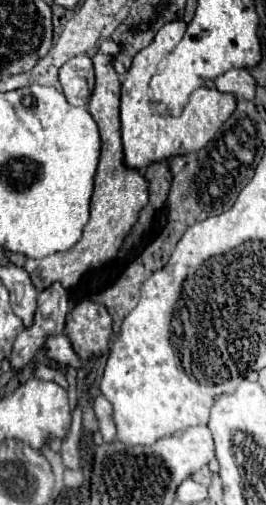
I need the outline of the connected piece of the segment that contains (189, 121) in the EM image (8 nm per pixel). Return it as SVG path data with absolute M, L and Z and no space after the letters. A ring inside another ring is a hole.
M175 19L171 23L165 23L153 43L145 49L141 49L125 75L125 81L121 83L121 141L123 141L123 163L129 169L145 169L151 163L169 159L169 155L189 155L193 151L203 149L219 131L219 127L229 119L229 115L235 111L235 97L225 95L217 89L199 87L191 93L191 99L183 113L179 117L163 117L157 111L157 105L151 101L151 77L159 73L162 67L157 67L161 59L169 55L169 45L177 45L185 35L187 25L181 19Z

